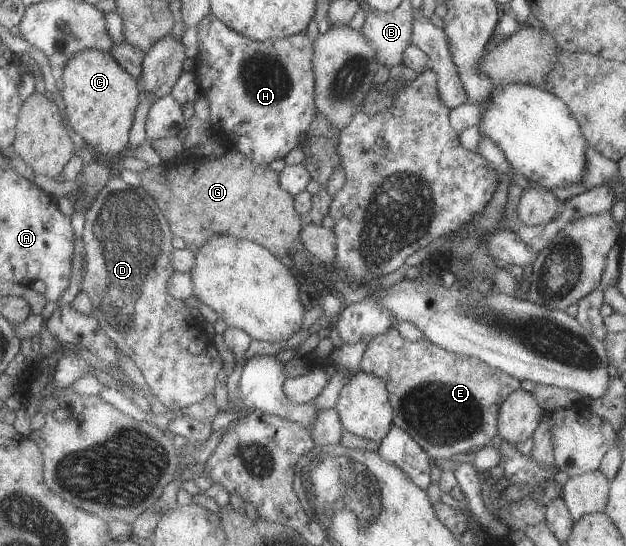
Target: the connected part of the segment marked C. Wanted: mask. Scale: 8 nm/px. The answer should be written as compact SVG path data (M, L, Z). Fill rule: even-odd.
M98 48L85 49L71 55L71 58L68 58L62 70L64 88L61 94L65 101L65 111L72 129L74 129L84 141L91 145L94 154L103 153L108 155L115 162L117 158L130 153L131 131L135 122L138 106L141 102L139 79L134 77L129 71L126 71L126 69L116 61L112 52Z

